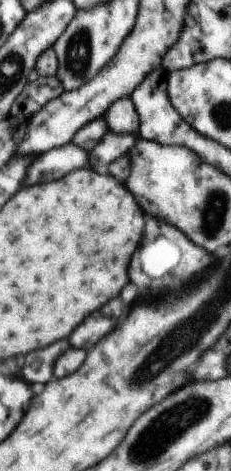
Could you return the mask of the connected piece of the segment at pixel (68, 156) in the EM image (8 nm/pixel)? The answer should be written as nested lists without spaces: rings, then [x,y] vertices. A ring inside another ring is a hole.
[[[75,144],[63,145],[49,150],[47,154],[37,156],[37,160],[29,167],[27,184],[39,184],[49,180],[59,180],[71,170],[79,170],[87,166],[87,152]]]

